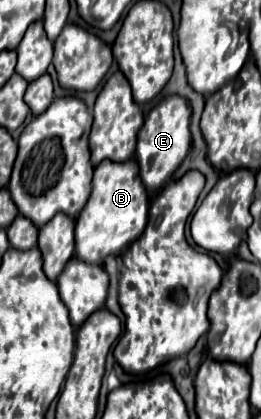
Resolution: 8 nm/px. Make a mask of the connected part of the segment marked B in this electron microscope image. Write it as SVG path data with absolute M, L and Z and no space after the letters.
M104 159L94 169L92 195L76 217L76 257L86 263L104 263L108 255L122 253L136 241L148 223L148 193L138 175L134 159L116 163Z

